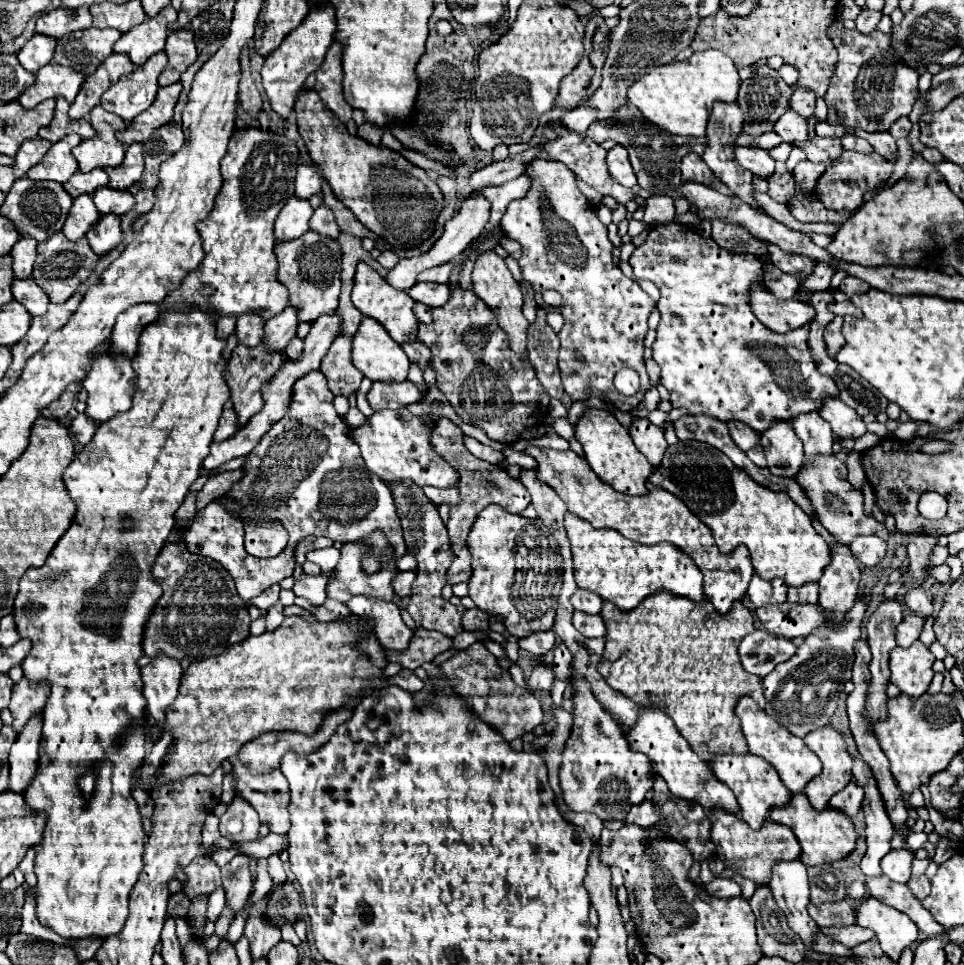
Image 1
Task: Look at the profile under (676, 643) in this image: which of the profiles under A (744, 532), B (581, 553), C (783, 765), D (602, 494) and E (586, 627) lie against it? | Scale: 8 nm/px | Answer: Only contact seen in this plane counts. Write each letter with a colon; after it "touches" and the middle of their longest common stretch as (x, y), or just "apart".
A: apart
B: touches (647, 598)
C: touches (739, 718)
D: touches (717, 611)
E: touches (603, 623)

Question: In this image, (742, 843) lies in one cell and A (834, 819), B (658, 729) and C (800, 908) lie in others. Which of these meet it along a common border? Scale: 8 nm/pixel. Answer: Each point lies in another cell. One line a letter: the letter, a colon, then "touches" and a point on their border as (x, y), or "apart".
A: touches (792, 834)
B: touches (723, 810)
C: touches (780, 862)

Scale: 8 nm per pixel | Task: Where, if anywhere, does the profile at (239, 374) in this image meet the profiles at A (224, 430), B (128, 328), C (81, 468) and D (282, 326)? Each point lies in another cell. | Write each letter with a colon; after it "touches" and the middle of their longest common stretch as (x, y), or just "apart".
A: touches (236, 418)
B: apart
C: touches (224, 380)
D: touches (268, 351)

